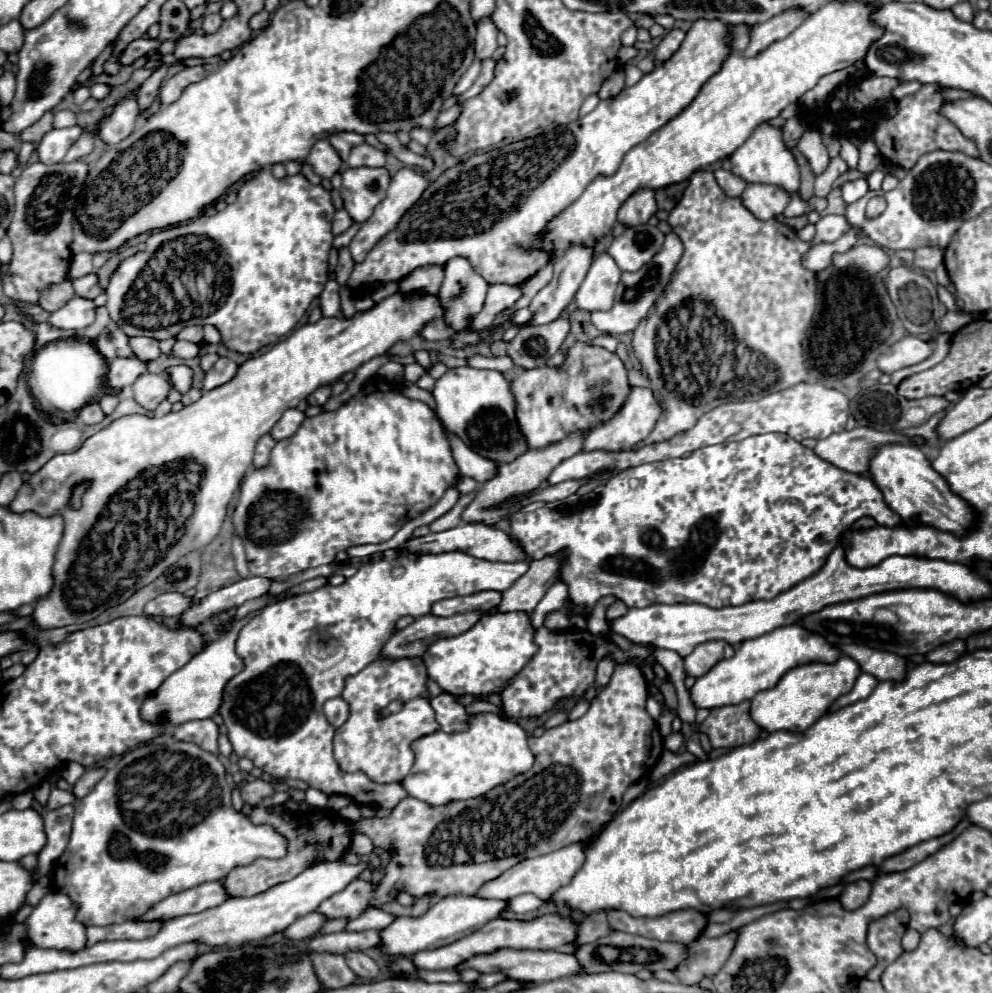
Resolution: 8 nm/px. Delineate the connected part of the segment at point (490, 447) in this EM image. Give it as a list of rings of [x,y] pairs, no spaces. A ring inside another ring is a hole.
[[[471,366],[449,368],[433,388],[437,404],[437,416],[447,432],[459,436],[471,450],[493,460],[515,460],[521,452],[527,452],[525,438],[521,436],[515,420],[513,394],[509,392],[509,380],[495,370],[477,370]]]

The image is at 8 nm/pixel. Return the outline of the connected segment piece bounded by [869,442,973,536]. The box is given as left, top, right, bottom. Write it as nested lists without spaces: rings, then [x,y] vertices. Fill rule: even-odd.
[[[883,444],[869,462],[869,474],[883,492],[885,502],[893,508],[893,512],[901,516],[901,520],[909,524],[929,524],[945,532],[957,532],[957,536],[961,536],[961,532],[967,532],[969,524],[973,524],[973,512],[969,512],[965,500],[949,492],[945,480],[937,476],[929,460],[913,444]]]

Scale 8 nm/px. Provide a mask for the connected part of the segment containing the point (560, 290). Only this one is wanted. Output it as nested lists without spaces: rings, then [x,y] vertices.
[[[575,244],[567,252],[551,260],[555,274],[551,282],[545,288],[541,288],[529,304],[529,310],[533,312],[531,324],[549,324],[561,316],[563,308],[569,304],[569,300],[581,286],[593,258],[593,246]]]

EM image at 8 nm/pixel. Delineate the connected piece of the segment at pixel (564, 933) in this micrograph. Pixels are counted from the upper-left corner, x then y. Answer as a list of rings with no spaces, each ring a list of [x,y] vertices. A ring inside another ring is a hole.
[[[551,914],[551,916],[541,916],[535,918],[531,922],[519,922],[519,920],[503,920],[503,918],[495,918],[491,922],[487,922],[481,930],[449,944],[437,950],[425,950],[425,952],[417,952],[411,960],[419,970],[457,970],[459,964],[467,962],[473,956],[481,956],[481,954],[491,954],[497,952],[501,948],[513,948],[513,950],[559,950],[559,952],[575,952],[575,948],[571,946],[573,938],[577,932],[577,924],[571,920],[563,920],[559,914]]]

